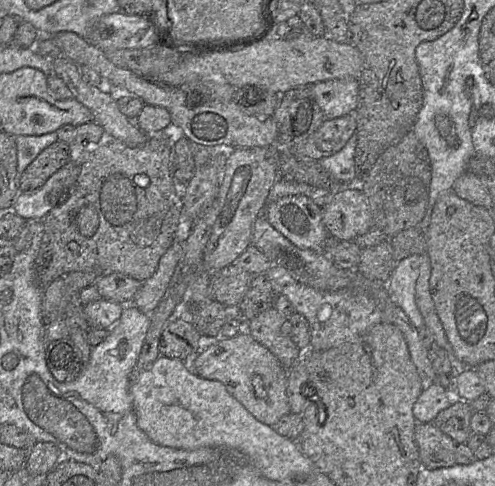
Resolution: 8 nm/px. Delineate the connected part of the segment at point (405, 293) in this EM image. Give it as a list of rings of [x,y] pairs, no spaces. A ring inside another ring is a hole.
[[[419,254],[402,259],[395,264],[386,283],[392,300],[404,311],[416,329],[426,327],[415,302],[416,281],[421,262],[422,255]]]

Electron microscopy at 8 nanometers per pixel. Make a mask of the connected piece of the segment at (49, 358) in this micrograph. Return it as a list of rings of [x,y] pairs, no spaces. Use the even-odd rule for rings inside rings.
[[[69,337],[47,343],[45,362],[55,380],[62,383],[75,380],[82,370],[80,351]]]

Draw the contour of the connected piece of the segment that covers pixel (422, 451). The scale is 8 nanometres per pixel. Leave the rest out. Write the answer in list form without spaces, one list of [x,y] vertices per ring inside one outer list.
[[[417,423],[414,432],[422,467],[434,470],[456,464],[456,442],[431,423]]]

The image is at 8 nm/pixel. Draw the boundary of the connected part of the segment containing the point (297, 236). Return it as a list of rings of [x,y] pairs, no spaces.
[[[308,196],[283,197],[268,204],[264,215],[277,231],[301,249],[321,251],[323,241],[329,235],[322,221],[322,208],[319,208]]]

